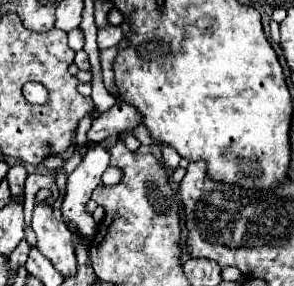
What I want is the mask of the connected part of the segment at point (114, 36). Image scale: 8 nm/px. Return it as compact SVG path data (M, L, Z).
M108 26L101 28L97 33L97 44L100 50L117 45L123 37L120 26Z

